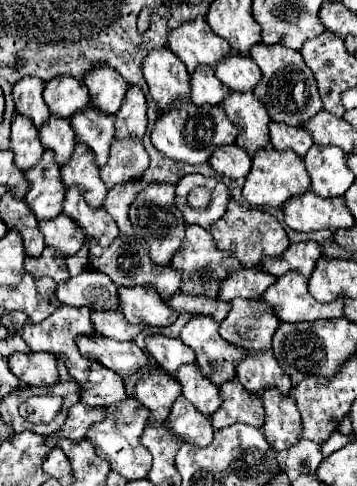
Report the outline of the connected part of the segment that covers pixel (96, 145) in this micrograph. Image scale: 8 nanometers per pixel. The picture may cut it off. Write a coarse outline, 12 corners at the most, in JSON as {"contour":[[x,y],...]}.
{"contour":[[96,106],[76,112],[76,138],[108,162],[116,134],[114,114]]}

